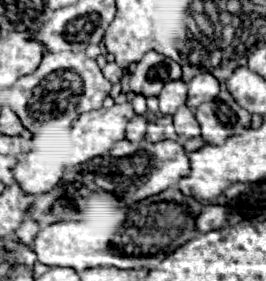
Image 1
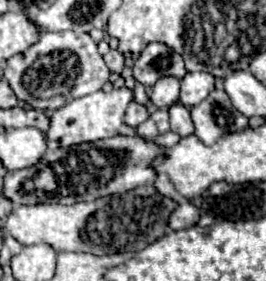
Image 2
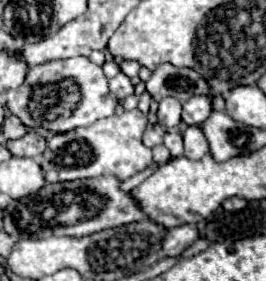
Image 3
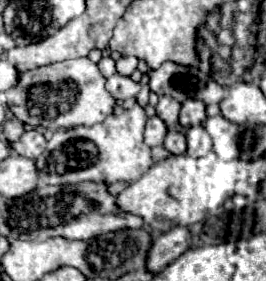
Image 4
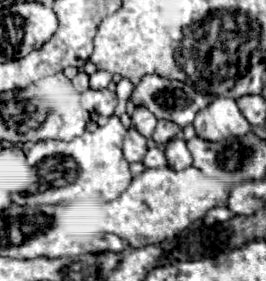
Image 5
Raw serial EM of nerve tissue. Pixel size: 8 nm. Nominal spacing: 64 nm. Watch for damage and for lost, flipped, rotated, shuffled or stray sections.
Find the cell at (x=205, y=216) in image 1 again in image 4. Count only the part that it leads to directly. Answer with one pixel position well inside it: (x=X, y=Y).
(x=173, y=243)

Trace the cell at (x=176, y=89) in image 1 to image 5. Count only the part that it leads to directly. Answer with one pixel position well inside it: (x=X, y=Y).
(x=144, y=120)

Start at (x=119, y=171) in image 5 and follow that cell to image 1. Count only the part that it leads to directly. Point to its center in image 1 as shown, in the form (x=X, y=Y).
(x=94, y=133)

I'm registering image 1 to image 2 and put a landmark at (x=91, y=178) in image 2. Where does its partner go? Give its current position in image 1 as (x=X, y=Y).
(x=106, y=193)

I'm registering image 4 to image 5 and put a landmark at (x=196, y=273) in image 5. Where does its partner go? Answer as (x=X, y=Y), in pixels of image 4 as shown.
(x=217, y=258)

